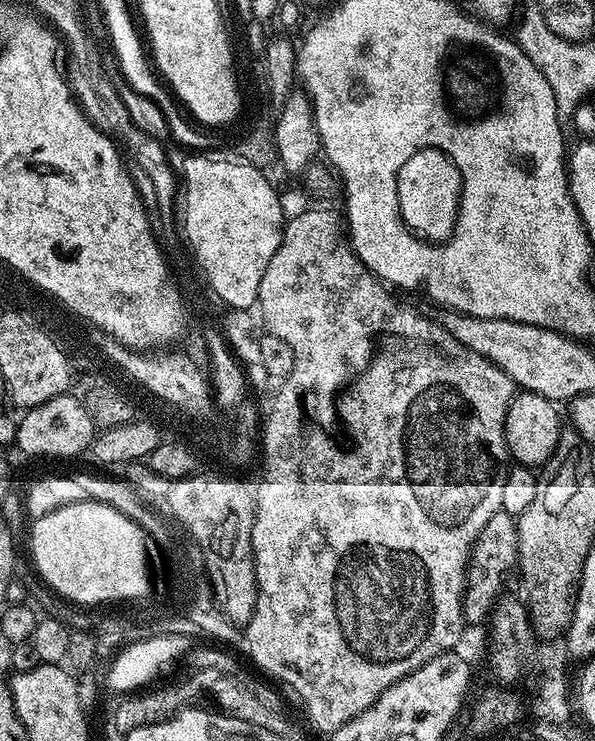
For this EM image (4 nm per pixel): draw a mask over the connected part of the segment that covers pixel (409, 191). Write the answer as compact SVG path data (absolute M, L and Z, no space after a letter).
M423 148L412 154L398 170L396 193L400 216L413 235L425 243L447 243L456 228L463 184L461 171L444 151L437 148Z

